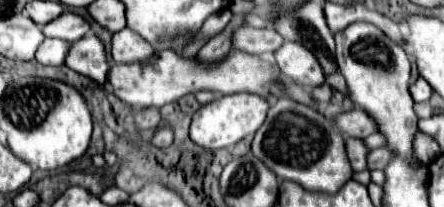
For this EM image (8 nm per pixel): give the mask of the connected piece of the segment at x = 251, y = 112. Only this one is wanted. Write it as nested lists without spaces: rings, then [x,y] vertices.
[[[234,93],[218,97],[194,113],[190,125],[190,139],[204,149],[232,149],[238,141],[248,135],[254,135],[260,129],[266,119],[266,113],[268,101],[254,93]]]

